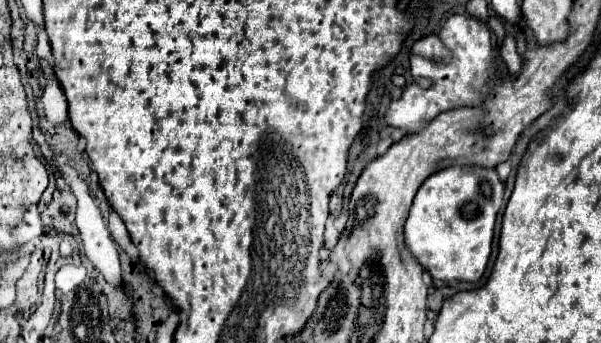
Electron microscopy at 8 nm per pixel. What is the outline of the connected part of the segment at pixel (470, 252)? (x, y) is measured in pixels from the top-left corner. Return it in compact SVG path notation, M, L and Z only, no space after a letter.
M453 166L429 176L419 188L405 222L405 244L419 264L437 280L477 282L489 262L503 182L495 170Z

